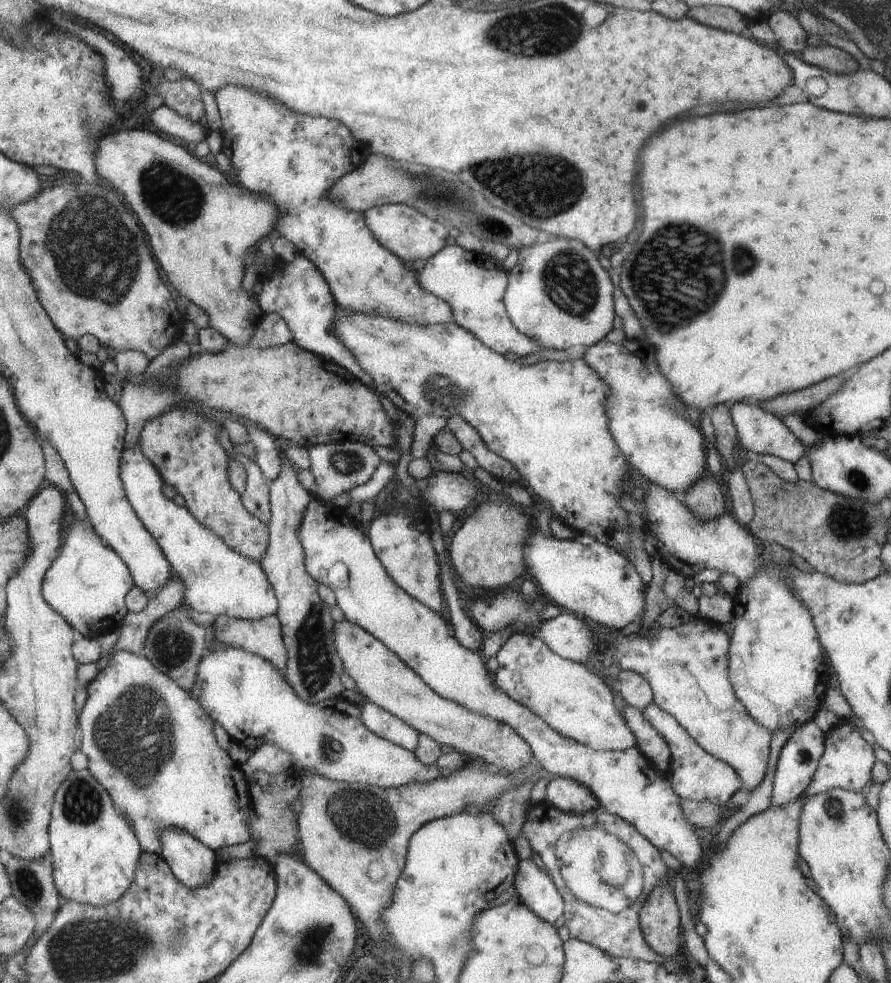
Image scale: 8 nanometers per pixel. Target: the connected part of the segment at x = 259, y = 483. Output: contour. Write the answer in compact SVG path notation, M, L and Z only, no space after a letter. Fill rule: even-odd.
M240 454L239 461L247 470L247 485L241 494L244 508L256 518L259 518L266 526L271 521L271 504L269 501L269 486L258 465L251 458Z

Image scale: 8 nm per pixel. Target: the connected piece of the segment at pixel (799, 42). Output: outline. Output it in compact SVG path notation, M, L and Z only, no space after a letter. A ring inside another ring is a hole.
M774 10L766 21L776 35L779 48L797 56L806 50L808 34L792 14L784 10Z

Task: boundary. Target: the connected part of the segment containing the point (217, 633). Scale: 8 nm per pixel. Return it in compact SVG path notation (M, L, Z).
M276 615L263 619L244 620L227 616L217 616L208 629L209 637L207 649L220 649L221 647L241 648L253 655L267 660L278 672L285 674L287 669L288 653L282 636L280 621Z

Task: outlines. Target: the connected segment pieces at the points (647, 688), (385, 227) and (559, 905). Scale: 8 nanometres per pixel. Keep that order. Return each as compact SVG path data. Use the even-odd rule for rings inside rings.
M620 671L617 678L612 678L609 685L618 690L622 698L631 707L642 710L647 704L653 702L653 690L650 683L634 671Z
M409 204L375 206L363 212L363 219L376 240L404 262L428 260L447 245L446 239L449 235L444 225L438 223L432 215L425 215Z
M519 861L512 884L521 901L540 920L558 928L564 924L564 901L551 875L536 866L534 861Z

